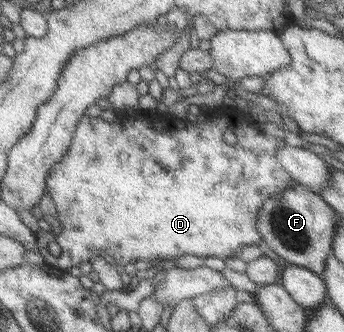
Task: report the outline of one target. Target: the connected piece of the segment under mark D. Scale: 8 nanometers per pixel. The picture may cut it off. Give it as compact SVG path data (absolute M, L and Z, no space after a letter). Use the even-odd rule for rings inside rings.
M220 105L220 117L207 117L202 121L192 124L186 119L170 121L158 121L160 129L154 127L156 123L147 117L130 117L128 127L124 127L122 123L108 123L104 119L98 117L85 116L80 120L78 125L73 146L67 151L66 156L56 165L53 166L51 175L47 180L47 191L51 195L55 207L57 209L57 219L61 224L61 228L54 232L54 241L60 246L62 253L58 257L46 255L46 259L54 265L54 267L66 270L70 267L82 267L84 261L91 263L92 258L99 257L100 250L104 250L115 263L124 266L126 263L134 263L136 259L160 259L168 261L175 260L178 257L191 255L194 257L218 258L225 260L233 258L234 255L247 246L257 246L261 241L256 231L256 215L262 201L276 195L276 193L284 192L288 187L293 185L289 176L280 168L277 161L277 152L283 147L283 141L274 137L266 136L262 133L258 123L254 120L246 121L244 117L240 117L240 121L224 120L224 105ZM230 130L236 136L236 143L232 146L225 145L222 133Z

